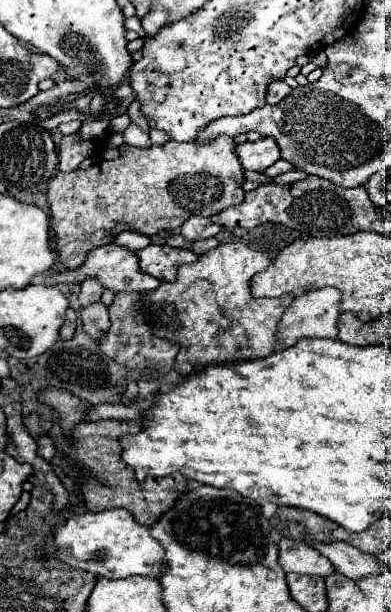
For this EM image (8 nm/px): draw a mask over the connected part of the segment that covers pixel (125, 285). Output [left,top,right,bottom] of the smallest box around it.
[32,243,160,293]

